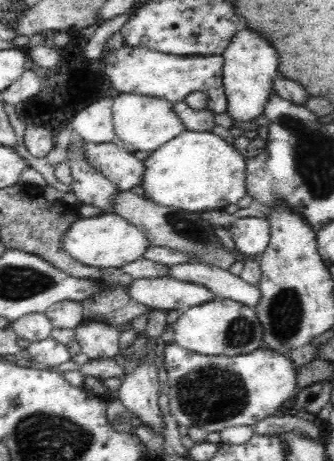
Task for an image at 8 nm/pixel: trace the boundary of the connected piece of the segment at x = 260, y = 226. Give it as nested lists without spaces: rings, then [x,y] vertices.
[[[243,217],[237,219],[230,227],[236,248],[242,257],[259,258],[269,244],[269,223],[261,217]]]

